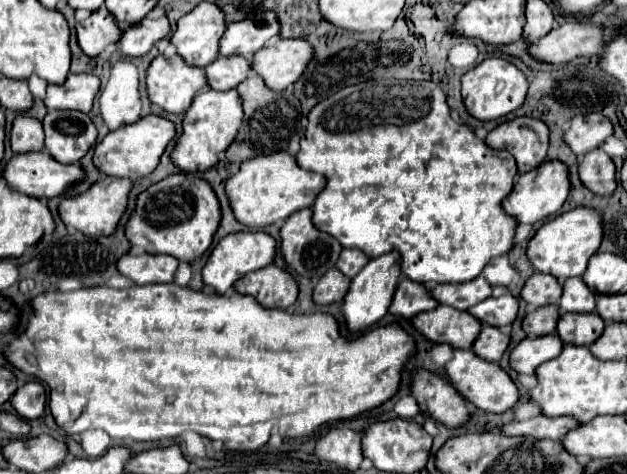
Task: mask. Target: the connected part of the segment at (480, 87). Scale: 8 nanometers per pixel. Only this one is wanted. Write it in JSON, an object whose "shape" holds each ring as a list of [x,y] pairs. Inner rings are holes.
{"shape":[[[487,58],[481,64],[477,64],[475,68],[471,68],[463,78],[461,78],[461,94],[463,94],[463,102],[469,110],[471,116],[475,116],[477,120],[493,120],[493,118],[501,118],[513,110],[517,110],[527,94],[529,82],[525,78],[525,74],[511,64],[505,58]]]}

